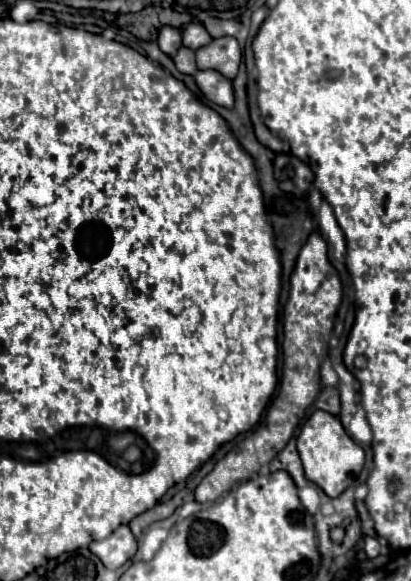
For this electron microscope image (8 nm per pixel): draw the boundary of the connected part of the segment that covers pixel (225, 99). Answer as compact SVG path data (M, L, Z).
M198 70L194 74L194 80L198 84L198 88L202 90L202 94L214 102L220 104L224 108L232 108L234 104L234 96L232 96L232 84L228 78L220 76L220 72L212 72L212 70Z

